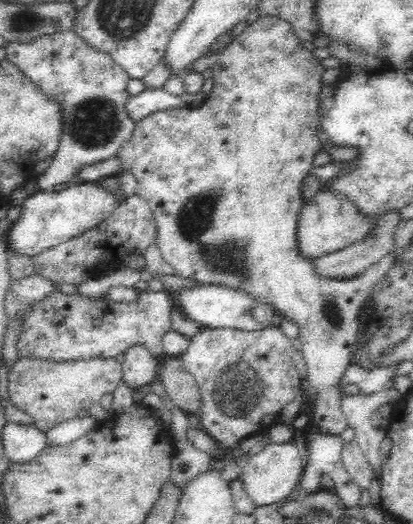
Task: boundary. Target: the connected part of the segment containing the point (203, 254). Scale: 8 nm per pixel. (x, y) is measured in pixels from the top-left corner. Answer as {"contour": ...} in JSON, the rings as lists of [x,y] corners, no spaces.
{"contour":[[[259,16],[257,21],[245,27],[245,29],[229,44],[219,55],[217,63],[212,65],[213,89],[207,94],[206,99],[197,109],[178,109],[171,107],[165,111],[157,111],[147,115],[143,119],[135,121],[135,127],[131,131],[131,137],[115,151],[113,158],[121,162],[121,170],[131,172],[137,182],[136,194],[141,196],[149,204],[156,221],[157,239],[156,243],[160,249],[162,259],[175,269],[175,274],[187,279],[197,279],[201,284],[216,284],[229,288],[239,289],[249,293],[249,296],[260,303],[271,304],[277,314],[284,318],[293,320],[299,326],[301,332],[302,348],[301,358],[307,363],[307,376],[309,377],[309,395],[307,399],[313,400],[313,405],[309,409],[309,424],[320,427],[321,431],[328,431],[333,435],[340,435],[349,427],[345,414],[341,410],[342,398],[344,397],[343,387],[339,386],[339,379],[349,365],[352,364],[355,347],[359,341],[361,323],[359,314],[363,310],[364,304],[370,299],[371,293],[377,289],[377,285],[387,277],[389,269],[396,263],[396,258],[389,254],[378,263],[371,265],[366,271],[358,274],[355,278],[325,278],[316,275],[314,271],[314,260],[304,259],[297,252],[295,237],[297,237],[297,217],[299,211],[304,206],[301,198],[301,183],[303,178],[308,176],[309,169],[313,165],[313,157],[321,149],[321,141],[317,138],[317,131],[321,131],[319,125],[319,93],[321,93],[321,73],[324,69],[320,65],[319,59],[314,59],[311,53],[303,48],[301,40],[295,36],[289,23],[283,19],[273,16]]]}

